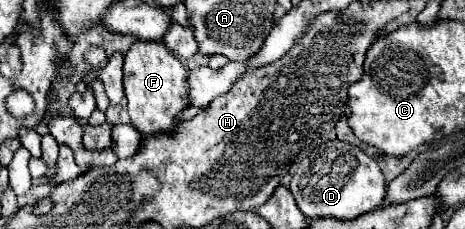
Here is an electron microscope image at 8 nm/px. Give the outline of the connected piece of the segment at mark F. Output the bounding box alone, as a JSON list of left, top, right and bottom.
[124,39,188,135]

